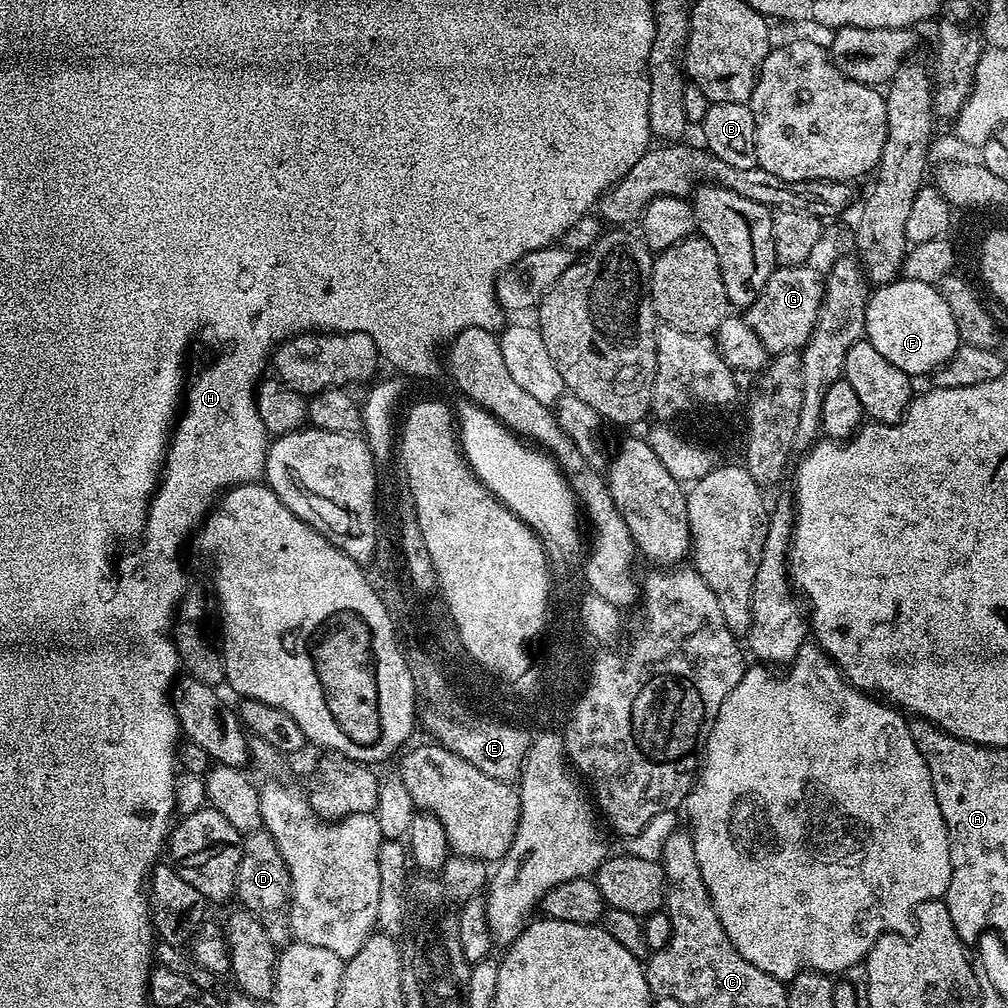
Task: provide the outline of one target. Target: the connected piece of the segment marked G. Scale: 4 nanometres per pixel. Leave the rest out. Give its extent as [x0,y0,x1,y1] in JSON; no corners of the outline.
[742,266,823,354]

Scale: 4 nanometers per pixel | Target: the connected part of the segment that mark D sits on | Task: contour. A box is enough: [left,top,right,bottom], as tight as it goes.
[236,829,291,948]

